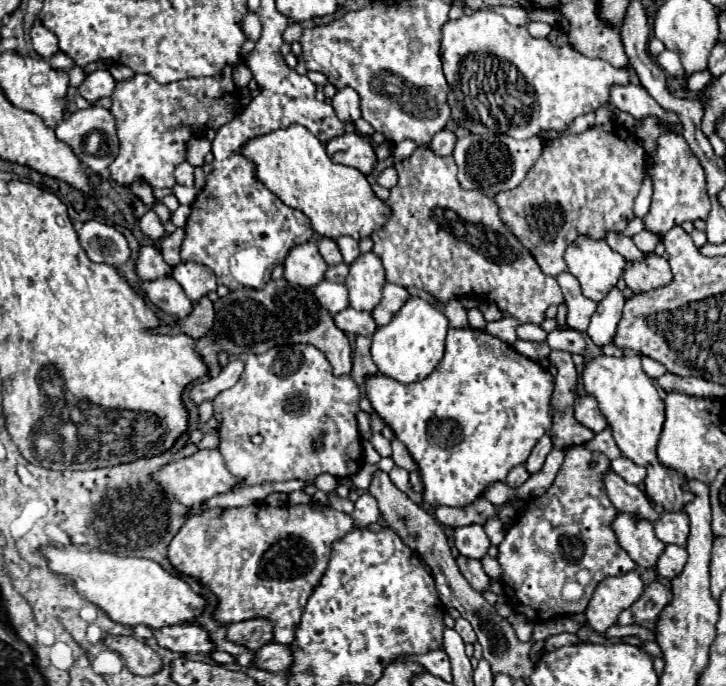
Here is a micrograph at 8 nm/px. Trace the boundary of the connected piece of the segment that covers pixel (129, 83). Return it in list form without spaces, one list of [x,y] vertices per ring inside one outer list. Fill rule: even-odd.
[[[134,75],[132,79],[116,81],[116,87],[110,99],[112,99],[110,113],[116,117],[118,139],[120,139],[120,153],[116,161],[110,165],[110,177],[120,185],[132,185],[138,179],[144,179],[156,189],[156,187],[176,185],[174,169],[188,159],[186,145],[194,135],[204,135],[208,129],[218,131],[222,125],[230,123],[236,117],[234,113],[238,107],[236,103],[238,89],[234,89],[232,75],[216,75],[216,77],[204,77],[204,79],[192,77],[192,79],[168,83],[168,85],[160,85],[152,81],[152,77],[148,75]]]

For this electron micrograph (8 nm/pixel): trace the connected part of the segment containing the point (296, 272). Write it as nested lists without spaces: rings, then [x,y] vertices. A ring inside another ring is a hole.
[[[308,241],[292,249],[284,261],[284,279],[300,287],[316,287],[324,281],[326,261],[320,257],[316,241]]]

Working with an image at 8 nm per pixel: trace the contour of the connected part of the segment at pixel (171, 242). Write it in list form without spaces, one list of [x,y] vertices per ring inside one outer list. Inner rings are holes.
[[[176,229],[172,235],[166,235],[162,239],[162,243],[160,243],[162,257],[172,267],[176,267],[180,263],[180,247],[182,247],[182,241],[184,241],[184,231],[182,229]]]

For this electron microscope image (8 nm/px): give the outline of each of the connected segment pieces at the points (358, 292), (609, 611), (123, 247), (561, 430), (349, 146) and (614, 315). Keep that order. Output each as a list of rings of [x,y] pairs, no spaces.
[[[362,253],[352,265],[346,279],[350,307],[358,311],[368,311],[380,303],[386,285],[386,271],[382,261],[374,253]]]
[[[636,571],[606,577],[594,589],[586,607],[586,619],[596,633],[604,633],[616,623],[620,611],[628,609],[644,593],[644,583]]]
[[[86,221],[78,231],[78,237],[88,259],[94,263],[122,267],[130,259],[128,241],[124,235],[106,223]]]
[[[552,351],[550,363],[558,367],[556,375],[556,393],[552,395],[554,405],[554,419],[550,437],[554,447],[568,449],[572,445],[584,445],[588,443],[594,433],[580,425],[574,417],[574,401],[576,401],[576,385],[578,385],[578,371],[572,361],[572,355],[568,351]]]
[[[344,133],[332,139],[326,145],[326,153],[332,161],[358,169],[364,175],[370,175],[378,163],[376,153],[366,137],[358,133]]]
[[[612,289],[600,303],[596,313],[592,315],[590,327],[586,329],[588,337],[598,345],[610,345],[614,341],[620,317],[622,317],[622,309],[624,309],[624,297],[618,289]]]

